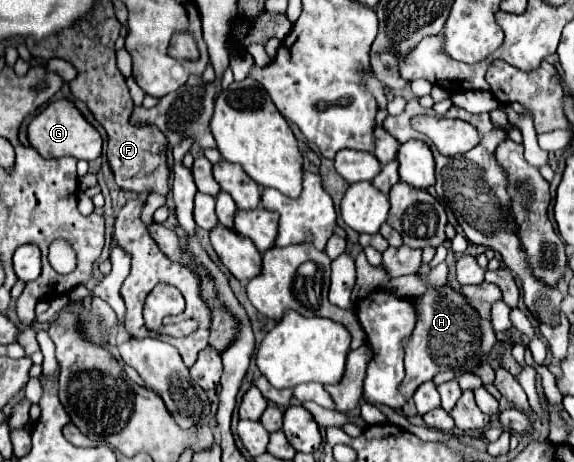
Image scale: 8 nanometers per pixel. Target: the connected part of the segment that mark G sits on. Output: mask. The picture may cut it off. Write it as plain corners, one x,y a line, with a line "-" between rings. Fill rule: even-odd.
62,98
52,104
48,104
46,110
42,110
28,126
28,140
44,158
84,158
84,160
96,160
102,152
102,136
100,132
82,116
82,112
76,108
74,102

